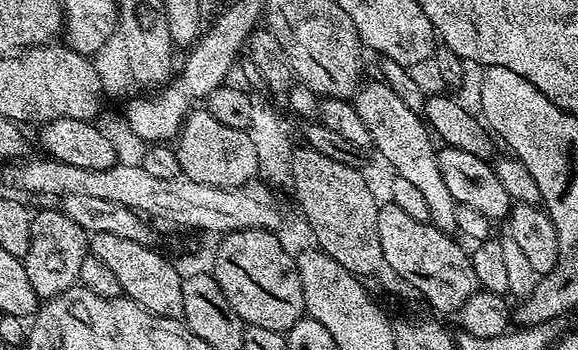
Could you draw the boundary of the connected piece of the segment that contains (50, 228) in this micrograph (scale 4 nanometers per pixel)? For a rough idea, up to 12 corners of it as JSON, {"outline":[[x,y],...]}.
{"outline":[[58,207],[36,211],[23,260],[39,298],[78,281],[89,236]]}

